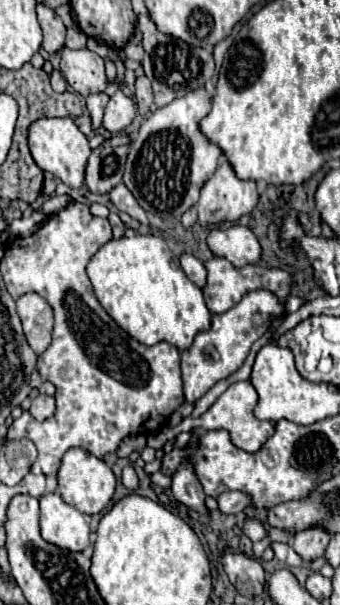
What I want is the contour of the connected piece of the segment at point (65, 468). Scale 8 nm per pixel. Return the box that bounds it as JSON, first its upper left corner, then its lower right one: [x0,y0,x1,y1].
[58,449,116,515]

